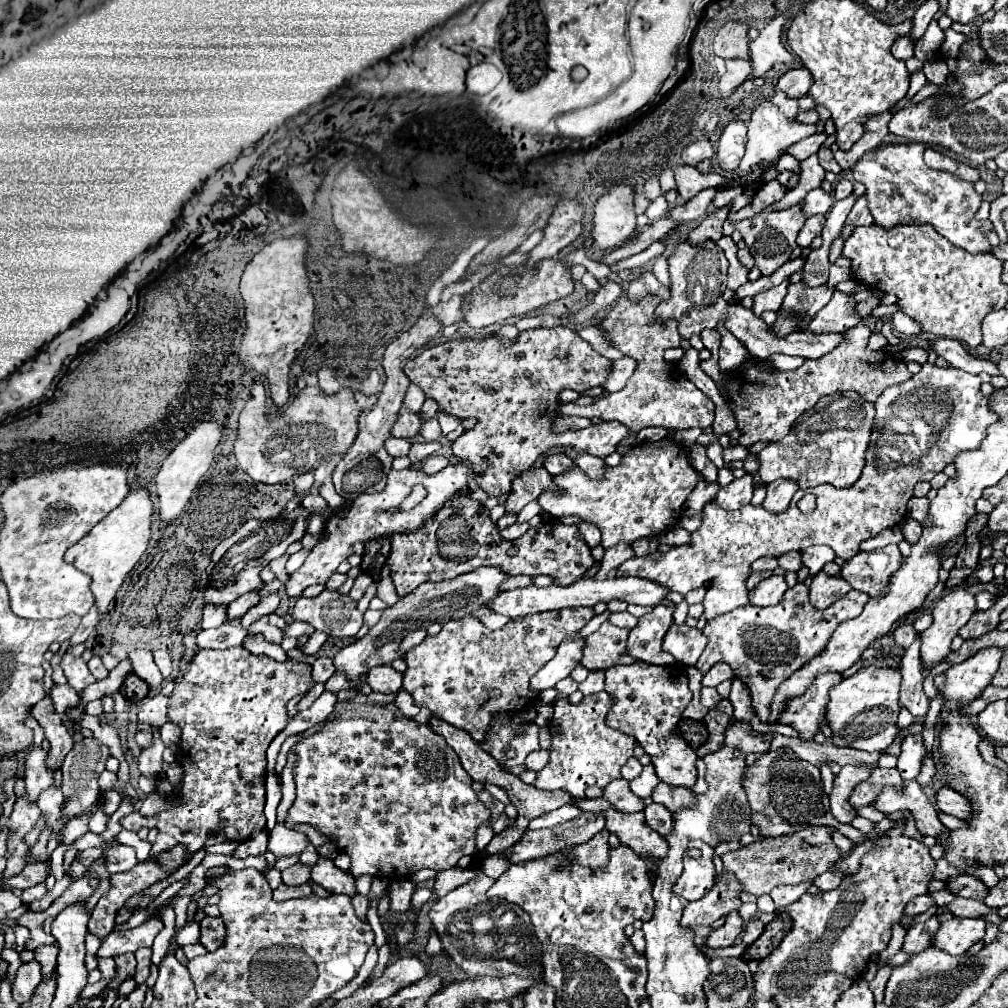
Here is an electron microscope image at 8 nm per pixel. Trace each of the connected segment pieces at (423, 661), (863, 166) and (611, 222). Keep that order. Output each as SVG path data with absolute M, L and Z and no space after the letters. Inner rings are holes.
M564 608L554 612L542 612L526 618L510 619L500 630L488 630L478 618L464 616L458 620L448 620L436 636L426 636L418 646L406 652L408 670L404 672L404 688L412 694L420 708L428 708L438 714L438 718L450 722L452 726L466 730L476 742L484 742L498 714L516 714L538 700L538 692L530 688L530 678L554 656L558 642L562 638L578 632L594 616L594 608Z
M920 142L880 146L866 152L852 168L854 180L866 184L866 198L874 222L882 228L898 224L932 224L936 232L954 246L970 254L988 252L990 244L984 238L982 222L974 218L982 204L982 196L974 190L972 182L946 170L928 168L922 160L922 150L926 150L926 146Z
M618 184L596 202L592 230L594 244L602 250L622 246L634 236L634 230L634 190L630 186Z

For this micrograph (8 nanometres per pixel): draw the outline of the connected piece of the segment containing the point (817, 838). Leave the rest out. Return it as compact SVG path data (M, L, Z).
M808 826L806 830L788 836L762 838L736 852L728 852L722 858L722 862L724 862L724 870L734 874L734 878L738 880L744 892L762 896L768 894L778 884L800 884L814 880L822 872L830 870L840 860L840 856L842 852L832 842L830 830L826 826Z

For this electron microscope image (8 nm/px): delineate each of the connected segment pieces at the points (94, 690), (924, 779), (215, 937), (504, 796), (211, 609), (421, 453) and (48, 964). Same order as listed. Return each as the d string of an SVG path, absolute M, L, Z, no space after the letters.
M126 658L108 674L108 678L98 680L98 682L94 682L94 684L90 684L82 690L82 694L80 694L82 704L88 704L92 700L98 700L98 698L104 698L104 696L110 696L110 694L118 692L118 688L122 686L126 674L130 674L130 672L132 672L132 666L130 666L130 660Z
M928 756L928 758L926 758L926 766L922 766L922 768L920 768L920 774L916 776L916 782L918 782L920 786L928 786L928 784L934 780L934 776L936 776L934 760L932 760L932 756Z
M206 916L206 918L200 922L200 930L202 930L200 942L202 942L208 950L216 950L218 946L222 946L224 936L226 936L226 928L224 928L222 918Z
M484 784L484 790L488 790L496 800L500 800L500 802L504 802L504 804L510 804L510 798L508 798L508 792L506 792L506 788L502 788L502 786L496 786L496 784Z
M206 604L204 616L202 616L202 628L216 628L226 620L226 608L228 604Z
M414 442L414 446L410 448L408 458L410 458L412 464L418 464L418 462L422 462L424 458L436 454L438 448L440 448L438 442Z
M50 944L50 946L38 946L34 950L34 956L36 960L40 962L42 966L42 976L50 976L54 972L54 966L56 966L56 956L58 956L58 944Z

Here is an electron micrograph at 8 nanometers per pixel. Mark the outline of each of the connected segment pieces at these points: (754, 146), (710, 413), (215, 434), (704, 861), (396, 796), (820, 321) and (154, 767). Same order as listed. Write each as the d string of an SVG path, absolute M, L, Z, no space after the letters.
M764 100L760 102L758 106L754 106L752 114L750 114L750 122L748 122L748 144L746 144L746 154L738 166L738 172L740 176L746 176L752 172L752 166L754 164L762 164L766 160L770 160L766 164L766 168L770 164L774 164L780 156L782 150L786 150L790 144L796 144L798 140L806 138L806 136L812 136L816 134L816 124L798 124L794 120L788 120L770 100Z
M620 296L610 312L602 318L600 330L604 338L618 348L624 356L636 360L636 370L620 392L602 396L602 402L588 406L579 406L573 402L561 404L558 413L562 416L580 416L584 418L602 418L608 422L620 422L630 432L640 432L648 426L662 426L672 430L684 428L708 428L714 422L714 402L700 392L680 370L670 370L670 364L664 360L666 348L680 346L678 322L662 320L654 314L654 308L660 304L658 296L646 296L640 302L632 302L628 296Z
M200 422L196 428L192 428L192 432L168 454L168 458L164 460L158 476L156 476L156 492L158 492L158 500L160 500L160 518L164 522L172 522L178 518L178 514L184 510L184 506L188 504L192 492L196 490L200 478L208 472L216 446L222 438L222 430L216 422Z
M694 840L688 846L684 872L678 876L676 884L672 886L674 894L694 902L700 900L712 886L714 886L714 848L706 846L702 840Z
M356 694L350 700L338 702L332 710L332 718L312 736L302 738L300 742L296 742L292 746L292 752L298 756L296 766L294 766L294 782L296 782L296 800L294 806L288 810L286 816L286 828L294 828L296 824L310 824L312 828L316 828L322 836L328 838L328 842L334 842L342 852L346 852L352 860L352 868L350 874L354 878L368 874L370 870L382 878L386 876L404 876L404 874L412 874L418 872L422 868L432 868L432 870L446 870L446 868L454 868L458 864L458 860L462 856L474 854L476 852L476 828L484 822L490 820L490 810L478 800L476 792L472 790L472 778L468 776L468 772L462 768L458 756L454 754L454 750L446 744L446 740L438 734L434 734L430 730L428 724L420 724L412 718L406 718L402 712L392 712L380 704L368 704L366 702L368 696L366 694Z
M834 292L832 300L814 316L808 324L808 330L814 334L822 332L842 332L850 326L856 326L862 316L856 312L856 300L852 298L854 292Z
M152 726L152 732L154 732L154 742L152 742L152 746L144 748L142 754L138 756L138 768L140 768L142 776L156 780L158 774L162 772L162 752L166 746L160 740L160 728Z

